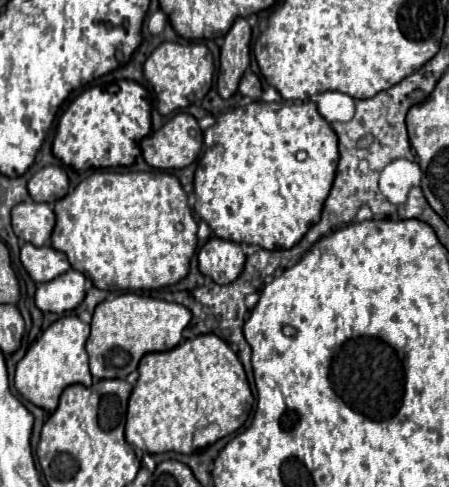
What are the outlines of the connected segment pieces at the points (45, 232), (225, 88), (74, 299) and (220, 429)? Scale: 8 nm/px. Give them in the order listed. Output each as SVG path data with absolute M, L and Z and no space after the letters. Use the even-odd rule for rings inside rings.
M22 201L12 209L12 229L18 239L44 247L54 229L54 211L48 203Z
M236 19L224 37L220 49L220 67L216 77L216 89L222 99L228 99L236 89L242 73L250 65L250 39L252 29L246 19Z
M68 269L64 275L38 285L36 297L34 297L36 307L42 313L46 313L46 311L52 311L52 313L72 311L82 303L84 295L86 295L84 283L86 283L86 277L80 271Z
M206 333L206 335L198 335L194 339L188 339L184 343L180 343L178 347L170 349L170 351L162 351L162 353L148 353L140 359L140 365L138 365L138 381L132 389L132 395L130 395L130 401L128 401L128 413L126 413L126 441L132 445L132 447L140 447L142 451L146 453L166 453L166 451L176 451L176 453L196 453L198 449L206 447L206 445L212 445L216 443L220 437L226 437L234 431L238 431L244 421L248 419L250 415L250 409L252 409L252 403L254 403L254 397L252 397L252 391L250 391L250 385L248 385L248 379L246 379L246 373L244 373L244 367L240 363L240 359L236 357L236 353L216 335L212 333Z

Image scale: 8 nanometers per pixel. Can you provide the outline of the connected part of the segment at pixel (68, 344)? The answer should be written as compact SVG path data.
M66 315L54 321L16 365L14 387L18 389L18 393L30 403L34 403L36 407L48 413L54 413L58 407L60 393L68 385L80 383L80 385L90 387L92 375L88 369L88 355L84 349L88 333L90 333L90 325L82 323L76 315Z

